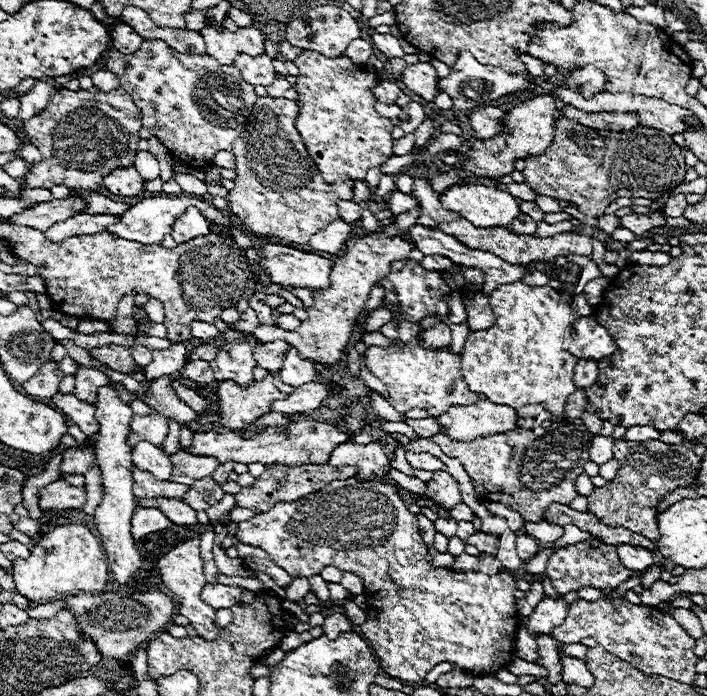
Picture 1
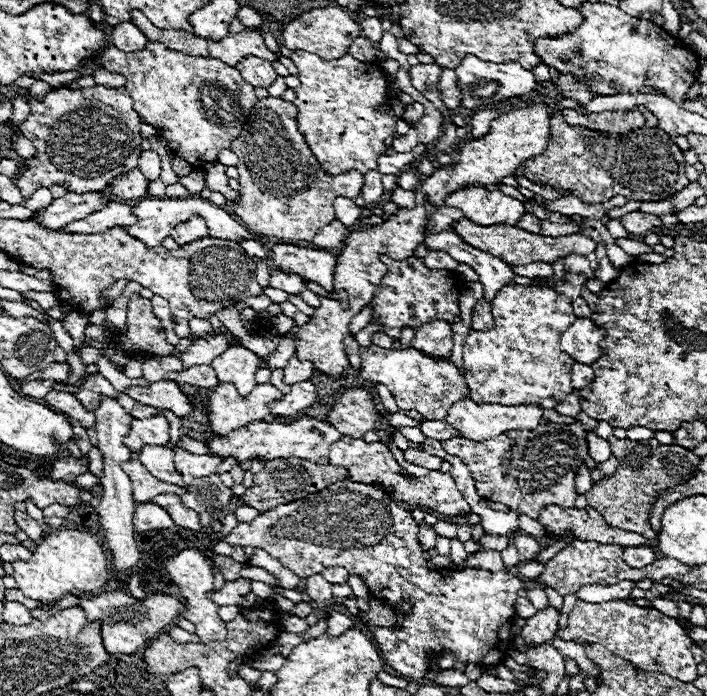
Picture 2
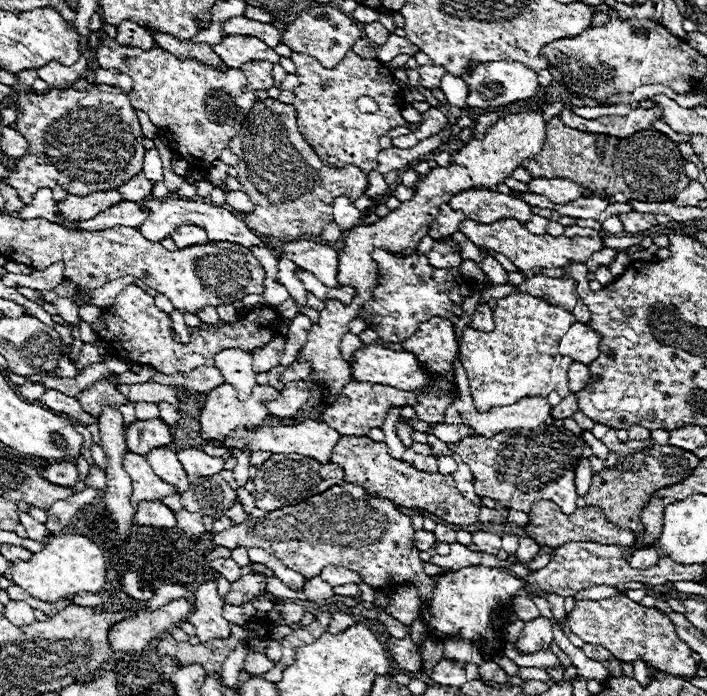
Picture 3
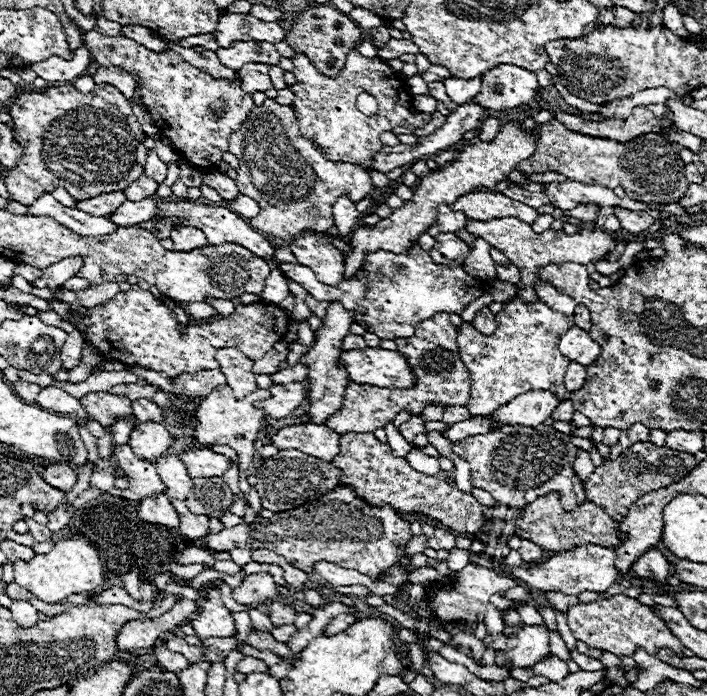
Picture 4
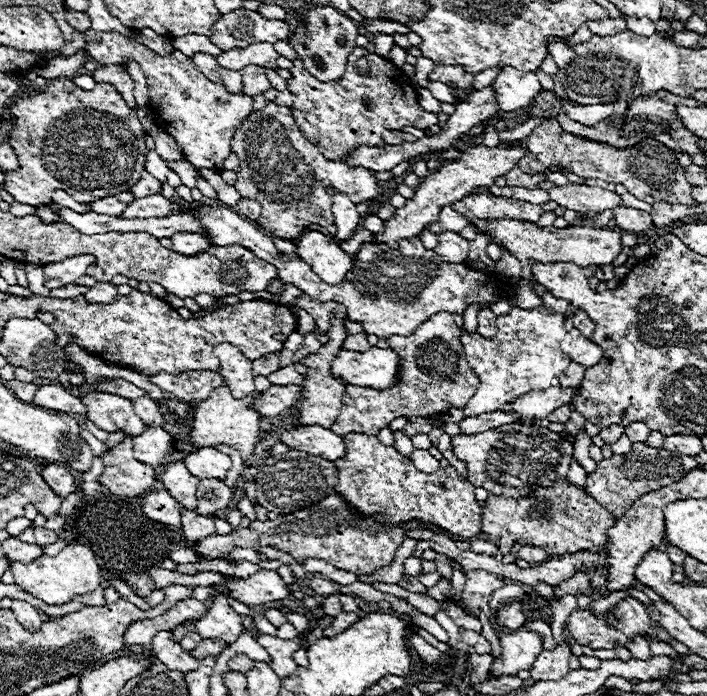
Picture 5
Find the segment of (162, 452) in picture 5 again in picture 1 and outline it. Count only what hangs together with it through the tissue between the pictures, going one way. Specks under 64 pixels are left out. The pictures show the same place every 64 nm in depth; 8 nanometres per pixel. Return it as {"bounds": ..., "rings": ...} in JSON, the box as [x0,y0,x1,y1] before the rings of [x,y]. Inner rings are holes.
{"bounds":[126,412,168,448],"rings":[[[154,412],[150,416],[132,416],[130,422],[130,436],[126,444],[134,448],[140,440],[148,440],[150,444],[164,444],[168,436],[168,418]]]}

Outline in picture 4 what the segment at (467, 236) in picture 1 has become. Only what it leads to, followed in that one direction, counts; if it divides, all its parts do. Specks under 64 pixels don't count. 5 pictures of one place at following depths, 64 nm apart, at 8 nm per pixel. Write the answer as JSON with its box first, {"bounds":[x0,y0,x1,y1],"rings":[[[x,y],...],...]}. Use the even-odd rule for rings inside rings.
{"bounds":[466,218,616,304],"rings":[[[500,218],[500,220],[488,220],[488,222],[468,220],[466,230],[472,232],[476,238],[484,238],[490,246],[504,252],[508,256],[508,260],[512,260],[520,268],[522,280],[518,284],[516,298],[522,298],[526,304],[532,304],[538,300],[538,296],[534,292],[534,284],[538,278],[538,270],[542,266],[562,264],[562,262],[576,262],[576,264],[586,266],[590,262],[604,260],[604,256],[608,252],[614,252],[614,248],[616,248],[616,236],[608,234],[604,230],[598,230],[598,228],[580,228],[572,236],[568,236],[562,230],[546,230],[542,234],[536,234],[530,224],[524,224],[522,220],[516,220],[516,218]]]}

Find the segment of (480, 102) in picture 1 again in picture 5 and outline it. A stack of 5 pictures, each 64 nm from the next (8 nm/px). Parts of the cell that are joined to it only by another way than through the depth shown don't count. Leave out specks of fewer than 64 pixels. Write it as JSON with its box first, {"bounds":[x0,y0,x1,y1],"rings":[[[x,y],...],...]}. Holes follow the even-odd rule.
{"bounds":[494,66,542,112],"rings":[[[504,66],[504,70],[494,80],[494,88],[498,92],[500,110],[504,112],[516,112],[528,106],[542,90],[536,72],[522,72],[512,66]]]}

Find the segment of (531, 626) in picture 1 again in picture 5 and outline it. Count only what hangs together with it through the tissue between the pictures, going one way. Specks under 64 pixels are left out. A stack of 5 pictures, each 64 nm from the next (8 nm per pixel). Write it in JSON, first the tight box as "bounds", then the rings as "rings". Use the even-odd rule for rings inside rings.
{"bounds":[488,630,544,680],"rings":[[[526,630],[502,634],[500,642],[502,642],[502,654],[492,662],[488,680],[514,676],[520,670],[530,670],[536,654],[544,650],[540,638],[534,632],[526,632]]]}

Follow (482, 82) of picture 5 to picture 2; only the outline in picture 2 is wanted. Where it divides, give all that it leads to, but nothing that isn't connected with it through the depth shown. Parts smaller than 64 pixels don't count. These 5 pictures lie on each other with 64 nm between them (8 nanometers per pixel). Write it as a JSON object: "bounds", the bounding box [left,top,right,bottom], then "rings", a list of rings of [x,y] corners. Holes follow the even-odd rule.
{"bounds":[440,68,462,110],"rings":[[[443,68],[440,76],[440,98],[450,110],[462,104],[462,90],[458,86],[458,78],[452,70],[446,70],[446,68]]]}

